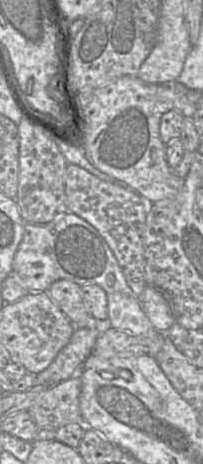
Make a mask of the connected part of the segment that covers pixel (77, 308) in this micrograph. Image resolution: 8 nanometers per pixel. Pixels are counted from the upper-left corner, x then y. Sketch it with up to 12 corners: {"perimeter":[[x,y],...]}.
{"perimeter":[[60,279],[48,289],[76,328],[94,326],[81,286]]}

